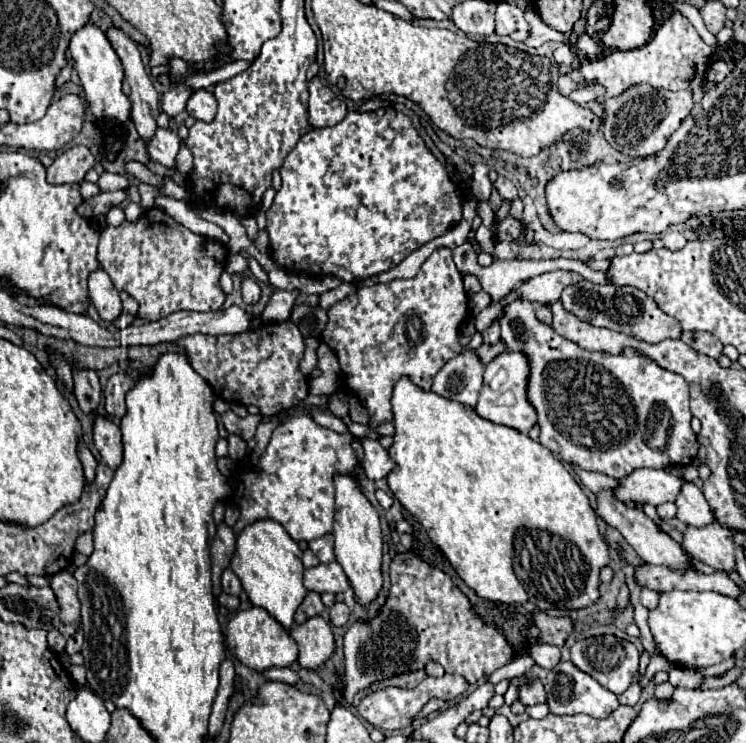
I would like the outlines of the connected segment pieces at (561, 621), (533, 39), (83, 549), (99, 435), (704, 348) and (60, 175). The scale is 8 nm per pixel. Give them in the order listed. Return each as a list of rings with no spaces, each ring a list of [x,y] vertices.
[[[535,612],[535,622],[541,630],[541,636],[539,636],[539,642],[545,642],[545,644],[555,644],[555,646],[563,646],[567,636],[569,636],[569,630],[571,630],[571,620],[569,618],[551,618],[547,616],[545,612]]]
[[[534,10],[525,11],[524,18],[526,21],[530,22],[530,25],[535,25],[535,28],[531,31],[530,36],[527,41],[524,42],[528,47],[540,47],[543,43],[548,41],[566,41],[566,36],[549,26],[547,26],[542,19],[535,15]]]
[[[89,530],[83,532],[83,534],[77,538],[75,548],[77,548],[77,552],[81,552],[83,556],[91,556],[91,552],[93,552],[93,536],[91,536]]]
[[[103,416],[95,418],[93,428],[93,442],[101,454],[101,460],[109,468],[119,468],[123,460],[123,442],[121,442],[121,430],[115,422],[105,420]]]
[[[683,332],[681,340],[705,356],[711,356],[711,358],[721,356],[721,342],[709,332]]]
[[[73,146],[71,150],[63,152],[55,162],[47,168],[49,184],[71,184],[81,182],[95,166],[95,156],[87,146]]]

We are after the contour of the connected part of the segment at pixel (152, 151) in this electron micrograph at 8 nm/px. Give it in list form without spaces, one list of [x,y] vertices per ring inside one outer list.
[[[157,128],[157,136],[153,136],[153,140],[147,144],[147,152],[151,160],[167,168],[175,168],[175,158],[179,154],[179,148],[181,148],[179,136],[169,128],[167,130]]]

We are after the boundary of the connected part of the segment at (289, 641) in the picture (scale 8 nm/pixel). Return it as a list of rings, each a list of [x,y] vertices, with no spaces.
[[[249,608],[249,610],[237,612],[227,622],[225,646],[227,646],[227,652],[235,656],[241,664],[245,664],[251,670],[259,670],[259,672],[271,666],[279,666],[279,668],[291,666],[297,660],[297,646],[293,644],[293,638],[263,608]]]

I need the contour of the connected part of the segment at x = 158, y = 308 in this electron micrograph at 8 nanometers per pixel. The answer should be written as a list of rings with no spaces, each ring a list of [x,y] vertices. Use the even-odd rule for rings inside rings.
[[[159,208],[147,210],[147,214],[143,214],[141,220],[137,220],[137,224],[125,220],[117,228],[107,226],[99,238],[97,260],[99,260],[101,268],[109,274],[115,288],[129,292],[129,296],[139,302],[137,318],[153,322],[153,320],[165,318],[173,312],[179,312],[179,310],[217,312],[223,308],[225,294],[221,292],[219,276],[227,264],[227,248],[205,236],[195,236],[193,232],[189,232],[185,226],[177,224],[171,216],[167,216]]]

